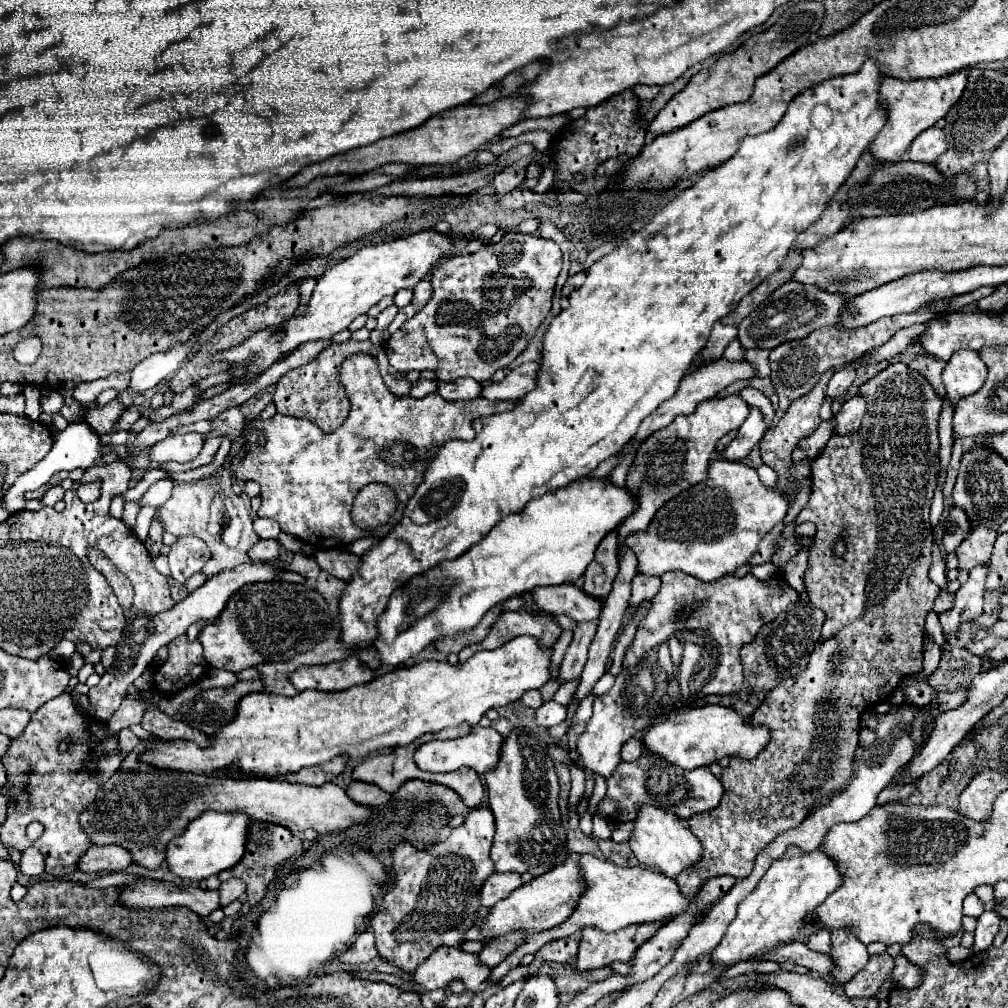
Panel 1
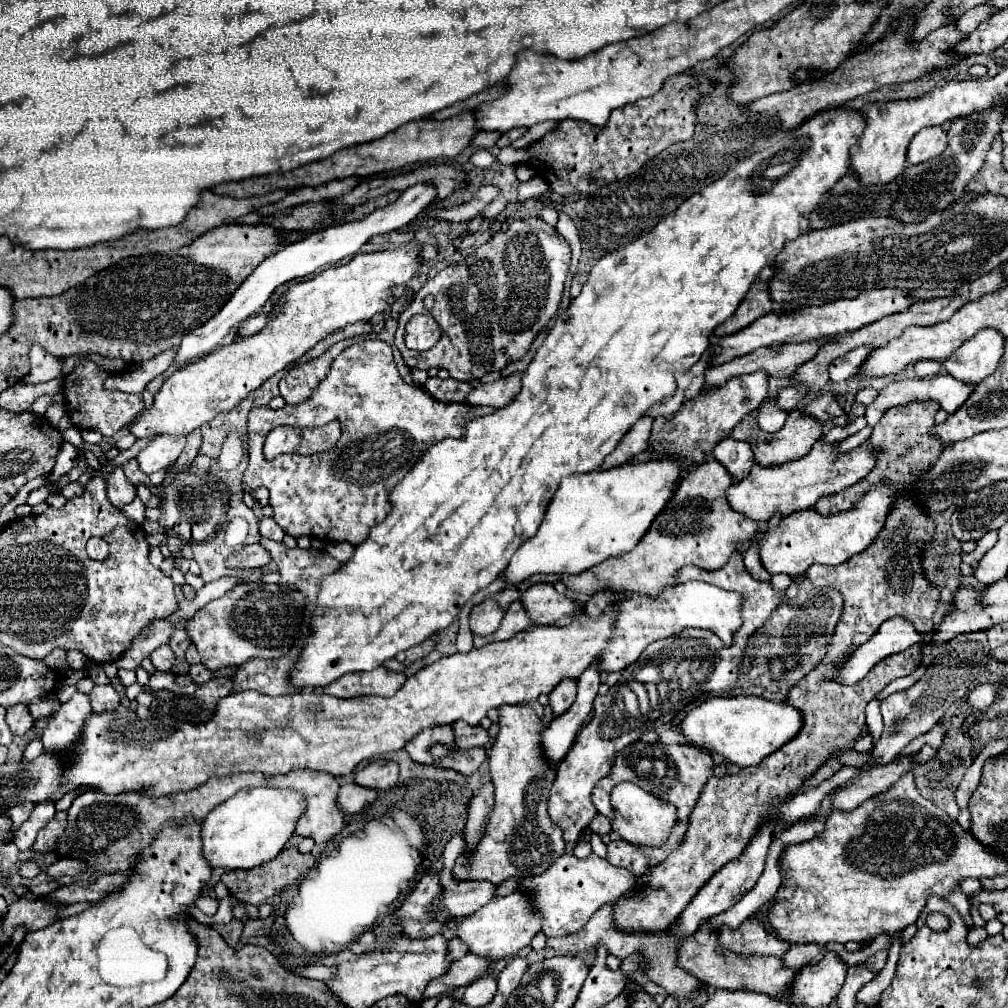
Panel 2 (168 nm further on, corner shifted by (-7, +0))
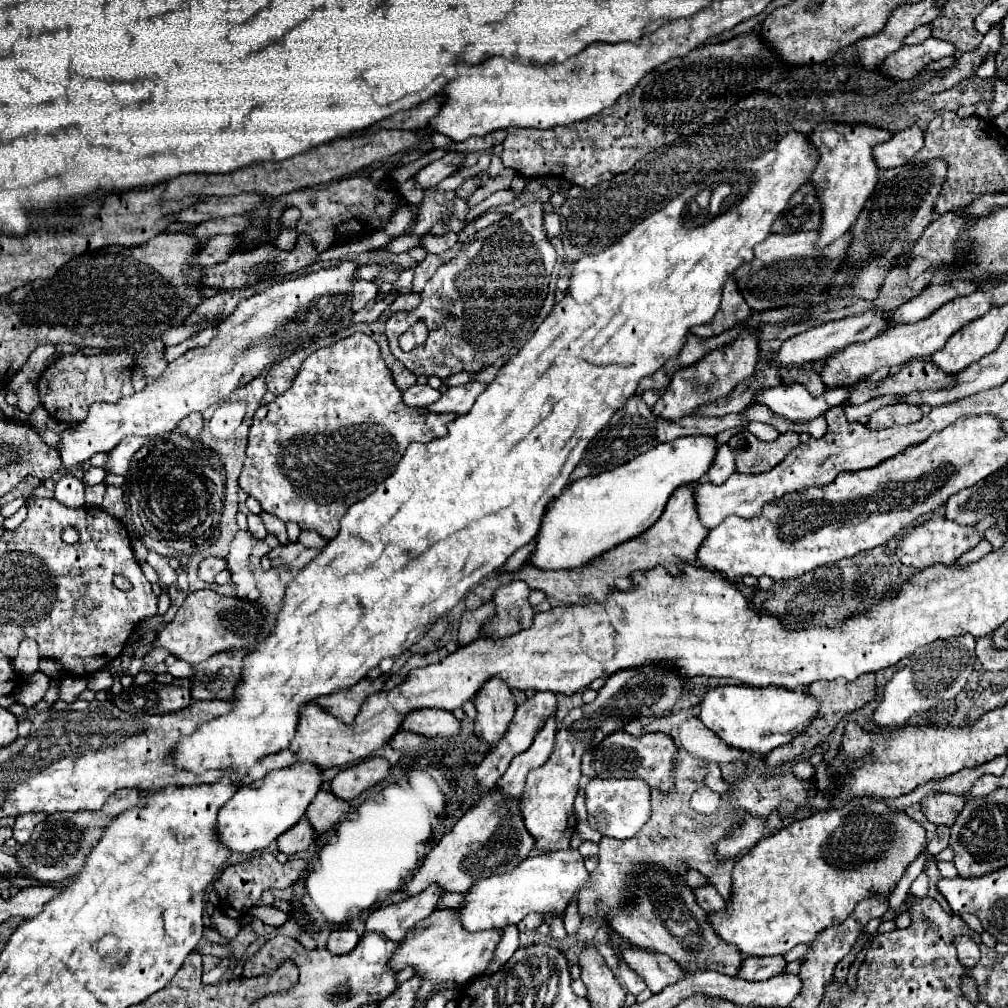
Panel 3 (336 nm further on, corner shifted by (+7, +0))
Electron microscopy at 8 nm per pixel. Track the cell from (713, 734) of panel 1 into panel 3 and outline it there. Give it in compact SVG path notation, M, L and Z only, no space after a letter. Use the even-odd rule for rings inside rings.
M715 687L699 705L699 721L711 729L725 745L753 755L767 755L771 749L791 743L801 735L817 715L817 701L805 691L787 691L781 687Z

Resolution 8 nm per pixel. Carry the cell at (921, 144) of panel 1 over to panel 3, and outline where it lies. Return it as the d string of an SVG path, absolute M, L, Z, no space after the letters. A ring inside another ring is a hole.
M913 125L903 131L897 131L893 139L877 145L877 149L873 149L873 155L881 169L889 169L909 163L921 147L923 147L923 129L919 125Z

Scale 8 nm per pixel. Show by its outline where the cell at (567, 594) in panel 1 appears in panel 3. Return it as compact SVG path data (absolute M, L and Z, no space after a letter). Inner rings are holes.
M513 581L501 587L493 599L497 615L481 633L481 637L507 637L523 629L529 629L535 617L535 609L529 603L529 593L531 589L525 581Z

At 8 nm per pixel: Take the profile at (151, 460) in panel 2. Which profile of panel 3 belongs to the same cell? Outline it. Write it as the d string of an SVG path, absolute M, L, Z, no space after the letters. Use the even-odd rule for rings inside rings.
M125 437L125 441L121 441L121 445L117 445L117 449L109 451L109 459L105 463L107 473L117 473L117 475L127 475L129 467L131 467L131 459L133 455L143 447L149 445L149 437Z

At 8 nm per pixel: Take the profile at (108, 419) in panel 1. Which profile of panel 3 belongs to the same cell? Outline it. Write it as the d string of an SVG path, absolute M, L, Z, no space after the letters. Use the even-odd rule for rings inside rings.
M99 353L99 355L61 355L53 365L49 365L43 377L37 381L43 407L57 421L79 425L85 421L89 407L93 403L117 403L133 393L131 385L133 355L131 353Z

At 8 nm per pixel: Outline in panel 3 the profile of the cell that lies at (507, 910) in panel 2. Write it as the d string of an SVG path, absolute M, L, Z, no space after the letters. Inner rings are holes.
M437 909L427 919L419 921L419 925L415 925L407 933L407 937L401 941L401 947L391 957L389 963L393 965L395 971L401 971L403 967L413 965L417 969L417 973L423 975L423 987L419 989L417 999L421 1003L425 1003L429 999L429 995L435 993L437 985L441 985L449 979L453 979L459 985L459 983L479 977L491 963L493 953L501 941L501 933L503 931L495 929L495 927L471 933L461 925L457 909Z

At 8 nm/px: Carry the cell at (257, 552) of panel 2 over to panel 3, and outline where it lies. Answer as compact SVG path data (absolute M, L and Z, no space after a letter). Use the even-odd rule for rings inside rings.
M205 557L199 565L199 577L205 583L213 583L215 575L223 569L227 569L227 559L223 559L223 557Z

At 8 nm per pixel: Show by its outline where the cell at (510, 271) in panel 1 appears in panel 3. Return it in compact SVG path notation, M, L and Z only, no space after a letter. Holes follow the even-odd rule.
M539 201L517 209L513 215L503 217L501 221L489 225L483 231L477 231L469 241L465 241L459 249L459 253L445 265L437 269L437 273L427 281L427 287L423 289L421 305L413 311L397 311L391 315L385 323L385 335L389 339L391 353L395 359L399 359L409 371L415 367L415 375L437 375L439 379L447 379L455 373L467 371L477 373L485 367L489 367L493 361L503 357L509 349L519 345L525 335L529 333L539 309L543 307L543 301L547 297L549 277L555 267L555 247L545 235L543 229L543 207ZM417 319L425 319L429 327L429 337L425 345L405 353L399 349L397 339L403 331L407 331Z

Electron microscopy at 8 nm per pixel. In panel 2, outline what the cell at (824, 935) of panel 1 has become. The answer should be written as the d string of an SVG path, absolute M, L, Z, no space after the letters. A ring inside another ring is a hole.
M807 943L807 945L791 945L787 957L781 957L781 961L787 967L791 967L791 969L801 969L801 967L809 965L821 949L823 949L821 945L813 945L813 943Z

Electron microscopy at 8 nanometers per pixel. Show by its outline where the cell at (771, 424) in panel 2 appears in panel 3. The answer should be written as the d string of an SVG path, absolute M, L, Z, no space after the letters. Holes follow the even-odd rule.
M751 421L751 423L747 425L747 429L749 429L751 433L755 433L761 441L773 441L773 439L777 439L777 435L779 435L779 431L777 431L775 427L765 425L765 423L757 423L757 421Z

